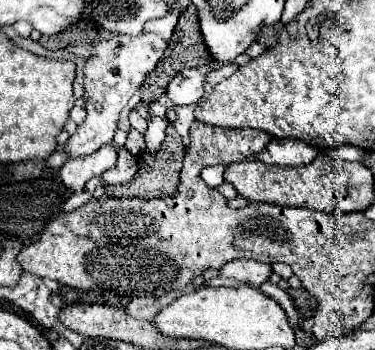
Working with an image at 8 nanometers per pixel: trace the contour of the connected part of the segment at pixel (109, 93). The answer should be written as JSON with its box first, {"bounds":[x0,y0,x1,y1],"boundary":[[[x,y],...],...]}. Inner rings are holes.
{"bounds":[63,32,167,158],"boundary":[[[143,32],[139,36],[121,34],[93,44],[91,56],[83,66],[83,76],[85,76],[83,98],[85,98],[87,118],[81,126],[77,126],[77,132],[63,146],[63,152],[69,152],[71,158],[79,158],[95,152],[103,144],[113,142],[119,112],[129,102],[133,92],[141,88],[147,74],[153,72],[153,68],[165,54],[165,48],[167,48],[167,40],[163,40],[159,34],[153,32]]]}

